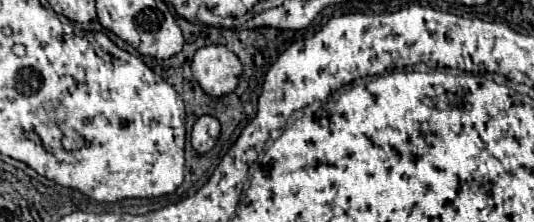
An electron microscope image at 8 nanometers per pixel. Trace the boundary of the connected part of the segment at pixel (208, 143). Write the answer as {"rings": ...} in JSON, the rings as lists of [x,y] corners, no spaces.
{"rings":[[[203,115],[195,121],[191,131],[191,145],[197,153],[207,153],[213,149],[219,137],[219,121],[211,115]]]}

